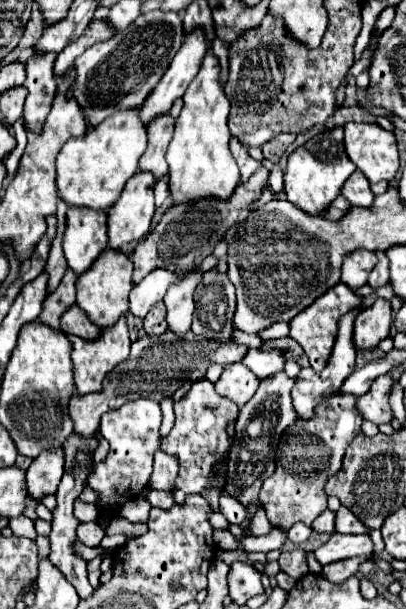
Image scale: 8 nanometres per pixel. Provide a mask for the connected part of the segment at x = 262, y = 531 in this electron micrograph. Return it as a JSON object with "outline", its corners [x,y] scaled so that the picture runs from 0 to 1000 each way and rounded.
{"outline":[[[631,836],[631,842],[626,842],[618,854],[616,872],[626,880],[655,878],[655,875],[670,872],[670,862],[655,852],[650,836]]]}

